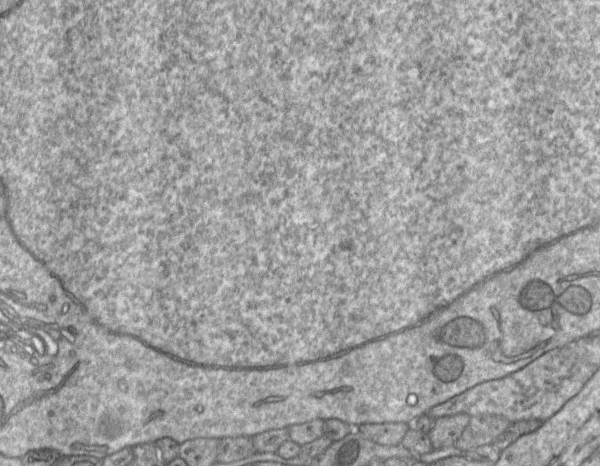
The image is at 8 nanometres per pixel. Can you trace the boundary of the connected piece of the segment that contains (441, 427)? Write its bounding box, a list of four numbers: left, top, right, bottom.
[427,414,470,450]

